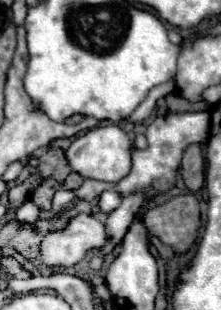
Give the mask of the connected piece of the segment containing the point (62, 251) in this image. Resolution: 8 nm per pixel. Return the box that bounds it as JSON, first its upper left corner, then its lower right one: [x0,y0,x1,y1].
[40,213,110,267]

